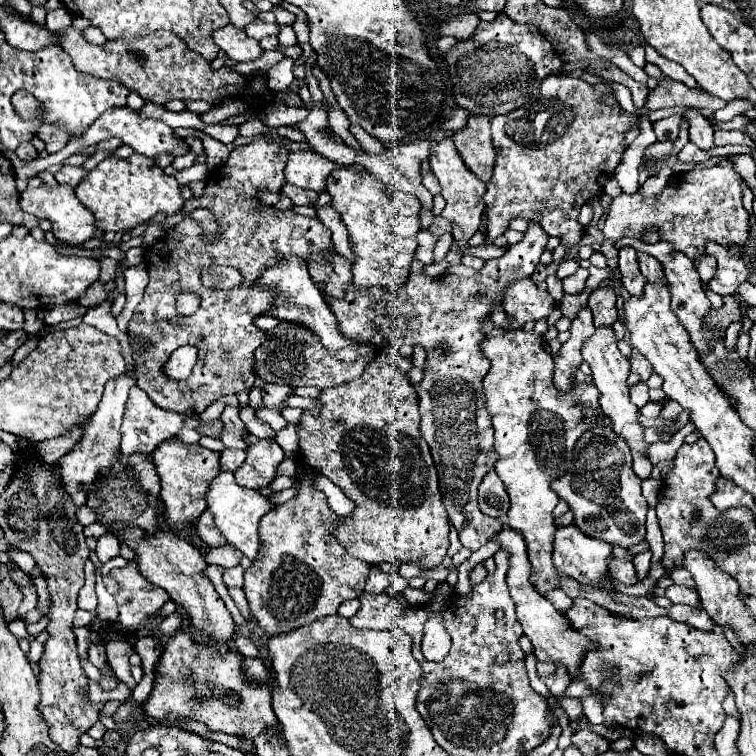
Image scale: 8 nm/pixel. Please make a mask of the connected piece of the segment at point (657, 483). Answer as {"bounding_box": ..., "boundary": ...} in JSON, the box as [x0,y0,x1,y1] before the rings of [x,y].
{"bounding_box":[642,477,663,507],"boundary":[[[649,477],[647,480],[642,481],[642,494],[650,507],[656,507],[656,504],[658,502],[658,492],[662,484],[663,481],[661,479],[654,479],[652,477]]]}

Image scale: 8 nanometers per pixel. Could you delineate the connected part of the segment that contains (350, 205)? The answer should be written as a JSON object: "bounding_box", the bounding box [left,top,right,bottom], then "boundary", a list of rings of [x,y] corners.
{"bounding_box":[325,168,421,288],"boundary":[[[347,168],[333,170],[325,190],[333,196],[331,204],[341,214],[357,256],[353,264],[353,284],[357,288],[405,286],[411,274],[411,262],[415,260],[415,250],[419,246],[415,234],[421,230],[421,202],[411,194],[401,194],[399,190],[387,186],[369,172],[355,174]]]}

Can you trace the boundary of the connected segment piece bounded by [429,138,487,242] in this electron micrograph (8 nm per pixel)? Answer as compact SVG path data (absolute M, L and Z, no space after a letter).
M451 138L441 140L437 146L433 146L433 154L429 158L431 162L431 170L437 176L439 184L441 184L441 194L447 200L447 206L443 210L443 218L451 220L453 224L453 238L457 242L469 242L469 238L481 228L481 220L483 220L483 212L485 212L485 202L483 202L483 194L485 194L485 184L465 166L465 162L461 160L457 148L453 146Z

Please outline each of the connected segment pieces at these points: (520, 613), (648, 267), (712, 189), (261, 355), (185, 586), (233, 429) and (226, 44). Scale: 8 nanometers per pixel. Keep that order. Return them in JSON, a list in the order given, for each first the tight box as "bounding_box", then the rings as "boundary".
[{"bounding_box":[493,526,593,678],"boundary":[[[505,526],[493,540],[497,540],[501,544],[501,548],[511,552],[507,584],[509,584],[513,600],[517,602],[517,618],[519,618],[519,622],[523,626],[523,634],[533,644],[535,658],[539,662],[559,662],[559,664],[563,664],[567,668],[567,672],[573,678],[577,678],[579,676],[579,666],[581,666],[585,654],[589,650],[593,650],[593,644],[589,642],[589,638],[585,638],[583,634],[579,634],[573,628],[569,628],[567,618],[561,616],[557,612],[557,608],[547,598],[543,598],[539,592],[535,592],[535,588],[531,586],[531,582],[529,582],[531,566],[529,566],[529,560],[527,560],[527,550],[525,550],[523,536],[517,530],[511,530],[511,528]]]},{"bounding_box":[637,252,665,282],"boundary":[[[637,252],[637,262],[639,262],[639,270],[641,274],[647,278],[647,282],[659,282],[665,280],[661,274],[661,262],[655,260],[651,254],[647,252]]]},{"bounding_box":[603,158,751,260],"boundary":[[[723,158],[719,164],[709,168],[693,168],[689,174],[675,176],[671,184],[659,196],[641,198],[641,194],[619,194],[613,198],[613,204],[607,214],[607,222],[603,228],[605,238],[619,240],[623,228],[633,228],[641,232],[647,226],[659,226],[661,240],[669,242],[676,251],[683,252],[693,260],[704,254],[707,242],[719,242],[726,247],[728,244],[744,246],[751,238],[751,226],[747,210],[741,204],[743,198],[743,178],[733,170],[733,162]]]},{"bounding_box":[255,324,365,390],"boundary":[[[279,324],[271,330],[271,340],[267,340],[259,350],[255,350],[255,374],[269,384],[289,384],[289,386],[317,386],[321,390],[345,384],[363,374],[365,362],[339,362],[331,358],[321,346],[317,334],[309,328]]]},{"bounding_box":[115,528,235,650],"boundary":[[[137,528],[125,530],[121,536],[119,534],[115,534],[115,536],[137,552],[137,564],[139,564],[141,574],[145,574],[145,578],[149,578],[151,584],[163,588],[171,596],[171,600],[175,600],[175,604],[185,608],[193,628],[205,632],[209,636],[209,640],[213,640],[217,646],[225,646],[229,650],[235,648],[233,618],[231,618],[227,606],[223,604],[221,596],[213,588],[211,580],[203,574],[207,568],[207,562],[203,560],[203,556],[199,554],[199,550],[195,550],[195,546],[191,542],[177,538],[177,534],[173,534],[171,530],[165,530],[165,528],[159,530],[151,538],[143,538],[143,532]]]},{"bounding_box":[221,406,249,450],"boundary":[[[227,406],[223,410],[223,414],[221,414],[221,420],[223,420],[221,442],[227,448],[241,448],[241,450],[245,450],[247,448],[247,442],[243,438],[245,438],[245,434],[249,434],[249,430],[245,428],[245,424],[239,418],[239,408]]]},{"bounding_box":[213,24,263,62],"boundary":[[[227,24],[227,26],[219,28],[219,30],[215,30],[213,32],[213,42],[223,52],[227,52],[231,60],[239,60],[239,62],[255,60],[263,52],[257,40],[249,38],[243,28],[235,28],[233,24]]]}]

